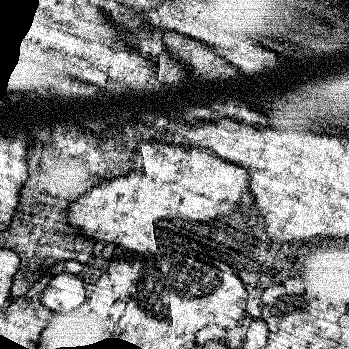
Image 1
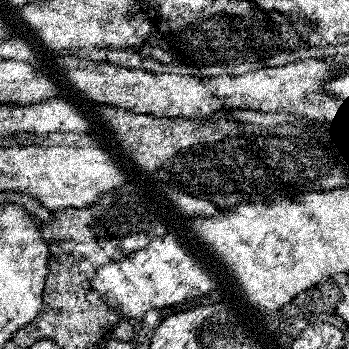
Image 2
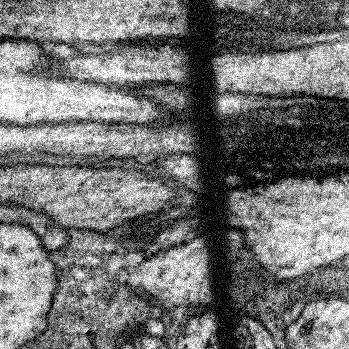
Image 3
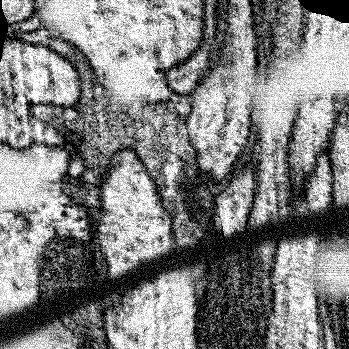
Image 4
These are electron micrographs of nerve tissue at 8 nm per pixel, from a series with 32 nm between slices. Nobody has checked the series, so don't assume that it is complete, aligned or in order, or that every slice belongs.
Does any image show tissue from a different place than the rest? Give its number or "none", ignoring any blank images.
none

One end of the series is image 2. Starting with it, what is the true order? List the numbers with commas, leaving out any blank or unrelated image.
2, 3, 4, 1

